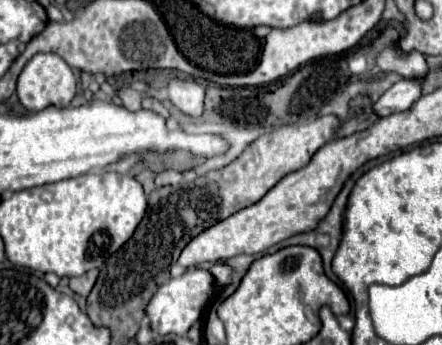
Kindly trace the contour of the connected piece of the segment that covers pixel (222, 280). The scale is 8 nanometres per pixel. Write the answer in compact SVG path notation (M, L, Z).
M218 262L218 264L214 264L214 266L210 268L210 272L212 272L214 280L216 280L216 284L214 284L215 287L222 287L230 282L232 268L230 268L228 264L222 264L222 262Z

